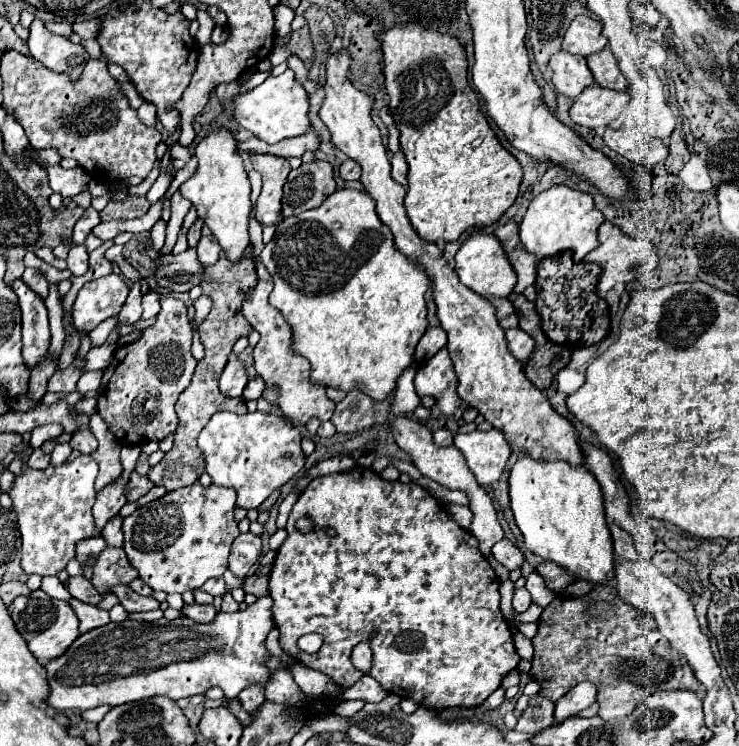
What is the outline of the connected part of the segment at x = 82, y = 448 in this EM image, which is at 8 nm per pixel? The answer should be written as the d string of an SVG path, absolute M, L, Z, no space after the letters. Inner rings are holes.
M73 409L73 415L75 415L77 423L79 423L79 431L73 433L71 447L77 449L79 453L91 455L91 451L97 449L97 439L93 437L93 433L89 429L89 417L87 415L81 415L81 413L75 413L75 409Z

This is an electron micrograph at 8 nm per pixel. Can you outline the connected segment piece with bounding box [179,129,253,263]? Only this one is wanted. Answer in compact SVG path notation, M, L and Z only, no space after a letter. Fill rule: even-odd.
M217 129L203 137L195 147L195 157L199 159L197 173L179 187L179 193L197 207L197 215L217 237L227 259L239 263L249 247L249 219L253 203L249 199L249 179L243 169L243 159L241 155L235 155L235 147L237 141L229 129Z

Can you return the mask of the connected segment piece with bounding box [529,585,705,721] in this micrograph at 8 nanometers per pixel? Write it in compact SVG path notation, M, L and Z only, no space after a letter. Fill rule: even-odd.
M601 585L585 599L555 597L539 619L539 631L533 637L533 667L531 679L541 683L539 695L557 701L569 693L577 683L591 681L597 687L599 717L605 721L621 721L633 713L649 695L657 691L687 689L699 697L705 695L705 687L695 679L693 669L681 653L677 653L667 639L659 633L651 611L643 611L623 603L615 587ZM589 599L609 601L609 617L587 617Z

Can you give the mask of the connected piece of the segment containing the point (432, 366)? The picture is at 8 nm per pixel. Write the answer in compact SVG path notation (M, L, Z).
M445 347L417 369L415 391L417 395L435 397L443 415L451 415L457 409L461 403L457 395L457 375Z

